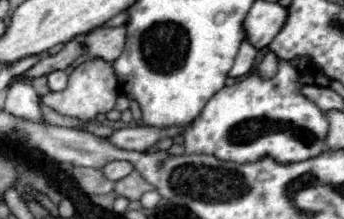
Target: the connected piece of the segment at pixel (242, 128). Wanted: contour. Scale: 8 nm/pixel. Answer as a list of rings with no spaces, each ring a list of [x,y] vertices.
[[[280,60],[278,74],[270,80],[248,74],[224,86],[208,100],[192,130],[184,132],[184,152],[214,154],[228,162],[256,162],[262,156],[272,156],[276,162],[300,162],[322,154],[328,120],[318,106],[300,94],[300,88],[298,70],[286,60]]]

